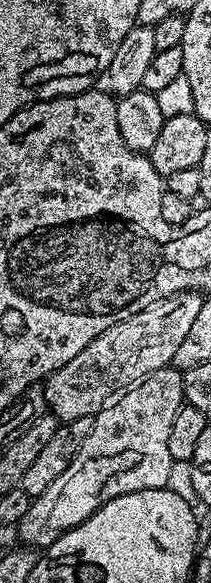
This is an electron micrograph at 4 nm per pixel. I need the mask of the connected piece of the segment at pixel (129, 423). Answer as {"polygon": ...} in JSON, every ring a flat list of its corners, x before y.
{"polygon":[[166,367,155,371,145,380,138,381,136,385,114,397,108,405,104,405,93,417,91,435,87,435,83,447,77,452,67,471,63,471,63,475,59,475,59,479,55,479,55,483,51,483,51,487,43,491,43,495,30,500,27,515,23,515,19,526,21,537,25,540,22,542,29,547,54,545,68,529,84,523,95,510,111,499,128,493,166,488,168,468,173,463,167,451,167,434,171,431,171,419,175,411,179,411,184,401,185,378,182,370]]}

